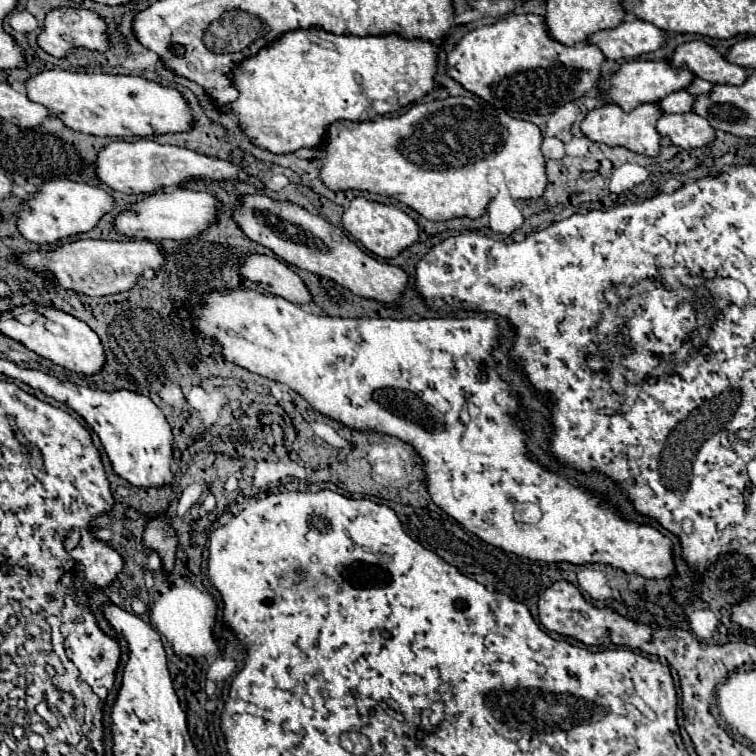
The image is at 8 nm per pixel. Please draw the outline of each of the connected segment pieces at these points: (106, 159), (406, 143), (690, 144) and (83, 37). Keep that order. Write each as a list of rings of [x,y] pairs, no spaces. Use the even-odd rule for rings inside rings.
[[[138,140],[138,142],[112,142],[98,152],[94,162],[94,172],[98,180],[112,190],[122,194],[152,194],[160,188],[174,188],[190,178],[212,178],[212,180],[246,180],[254,186],[260,186],[256,178],[244,174],[236,164],[216,160],[204,154],[198,154],[188,148],[178,148],[170,144],[158,144],[152,140]]]
[[[446,98],[428,104],[414,104],[404,114],[384,116],[378,122],[348,122],[338,120],[328,126],[324,138],[324,156],[320,164],[322,182],[338,190],[362,190],[392,198],[408,208],[416,210],[428,220],[450,220],[450,218],[478,218],[486,212],[488,202],[500,192],[498,186],[506,184],[514,200],[538,198],[546,188],[544,156],[540,152],[542,132],[536,124],[512,118],[498,112],[486,102],[474,98]]]
[[[662,114],[656,122],[656,130],[662,138],[668,138],[674,146],[678,148],[704,148],[706,144],[710,144],[714,140],[714,128],[698,114]]]
[[[54,8],[46,14],[44,26],[38,34],[38,46],[56,56],[62,58],[68,54],[72,48],[86,48],[86,50],[100,50],[104,52],[108,48],[108,38],[106,38],[106,24],[102,18],[98,18],[90,10],[78,10],[78,8]]]

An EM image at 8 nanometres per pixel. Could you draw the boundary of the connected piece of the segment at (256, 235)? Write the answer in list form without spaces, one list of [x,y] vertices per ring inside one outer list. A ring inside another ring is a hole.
[[[242,194],[234,202],[232,220],[236,222],[242,232],[270,248],[278,258],[284,262],[304,268],[308,272],[320,274],[324,278],[330,278],[332,282],[350,288],[354,294],[364,298],[380,300],[388,306],[392,306],[400,294],[400,290],[406,286],[408,276],[402,268],[384,264],[368,254],[364,254],[338,226],[328,222],[324,216],[308,212],[306,208],[288,202],[288,200],[274,200],[266,194]]]

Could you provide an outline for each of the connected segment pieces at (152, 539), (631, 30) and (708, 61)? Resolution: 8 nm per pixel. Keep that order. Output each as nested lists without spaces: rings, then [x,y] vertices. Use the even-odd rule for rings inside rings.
[[[166,518],[150,520],[144,530],[144,544],[152,550],[158,550],[158,554],[164,560],[164,568],[172,572],[174,568],[174,556],[176,556],[176,538],[174,530],[168,528]]]
[[[624,20],[616,28],[600,30],[592,34],[588,44],[596,44],[606,60],[634,60],[642,54],[658,50],[664,42],[666,36],[660,28],[652,26],[650,22],[642,20]]]
[[[696,40],[680,44],[668,58],[674,68],[690,70],[696,78],[712,84],[742,84],[748,76],[746,68],[730,64],[712,46]]]

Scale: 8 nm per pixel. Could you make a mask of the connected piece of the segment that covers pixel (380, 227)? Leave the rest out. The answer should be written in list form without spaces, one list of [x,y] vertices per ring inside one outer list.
[[[362,196],[354,198],[350,206],[344,210],[342,226],[346,232],[350,232],[364,248],[368,248],[372,254],[380,258],[396,258],[402,250],[412,246],[418,240],[418,224],[404,214],[396,206],[386,206],[378,202],[370,202]]]

